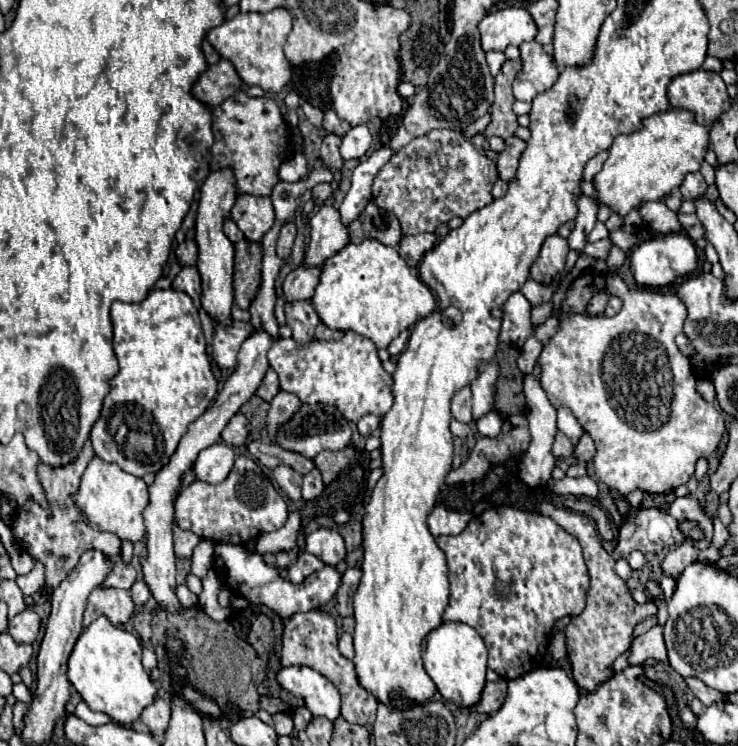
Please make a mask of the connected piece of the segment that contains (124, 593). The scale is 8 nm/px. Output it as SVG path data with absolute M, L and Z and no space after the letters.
M98 586L88 596L88 604L84 610L84 628L98 618L100 614L108 616L116 626L122 626L134 614L134 602L128 590L116 590L108 586Z

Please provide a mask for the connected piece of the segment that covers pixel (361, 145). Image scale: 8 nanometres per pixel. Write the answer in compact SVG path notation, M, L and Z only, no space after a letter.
M354 126L346 136L342 136L340 154L342 154L344 160L362 158L362 156L366 156L370 142L372 142L370 130L366 126Z

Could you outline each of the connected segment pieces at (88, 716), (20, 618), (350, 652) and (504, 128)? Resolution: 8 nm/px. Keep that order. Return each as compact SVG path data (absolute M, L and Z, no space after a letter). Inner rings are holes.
M78 702L78 706L76 706L76 716L80 716L86 724L90 724L90 726L102 726L102 724L108 724L108 722L112 722L106 714L102 714L102 712L92 712L84 702Z
M32 608L22 610L8 622L8 634L20 644L32 644L38 636L38 630L40 630L40 616Z
M342 634L340 636L340 640L338 640L338 650L340 650L340 654L344 656L344 658L354 658L354 646L352 646L352 636L350 634Z
M506 60L504 66L500 68L500 74L496 76L496 84L494 84L494 94L496 100L490 108L492 114L492 122L488 124L484 136L500 136L500 138L510 138L516 128L518 128L518 118L512 112L512 104L514 104L514 96L512 96L512 82L516 78L516 74L520 72L522 62L518 60Z

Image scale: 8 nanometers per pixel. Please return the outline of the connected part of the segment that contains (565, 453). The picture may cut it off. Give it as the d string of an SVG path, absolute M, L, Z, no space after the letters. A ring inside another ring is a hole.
M558 432L556 440L554 440L554 456L556 458L570 458L572 452L574 452L574 444L562 432Z

